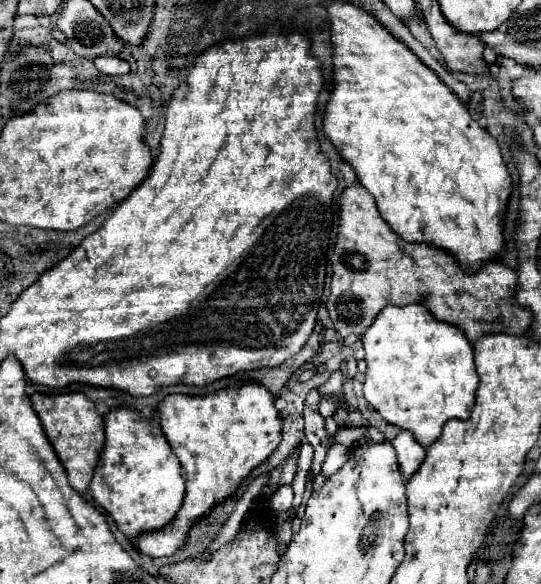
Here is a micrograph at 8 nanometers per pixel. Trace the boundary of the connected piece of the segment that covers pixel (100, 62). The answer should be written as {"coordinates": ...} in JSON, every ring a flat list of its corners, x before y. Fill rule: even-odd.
{"coordinates":[[97,57,93,59,93,63,105,75,127,75,129,73,129,63,117,57]]}

